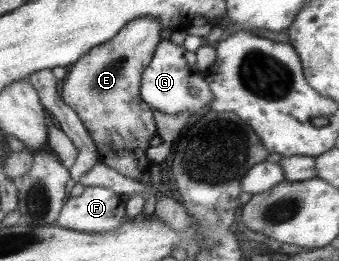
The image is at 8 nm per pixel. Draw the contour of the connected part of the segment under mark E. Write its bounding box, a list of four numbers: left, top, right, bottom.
[61,16,161,181]

